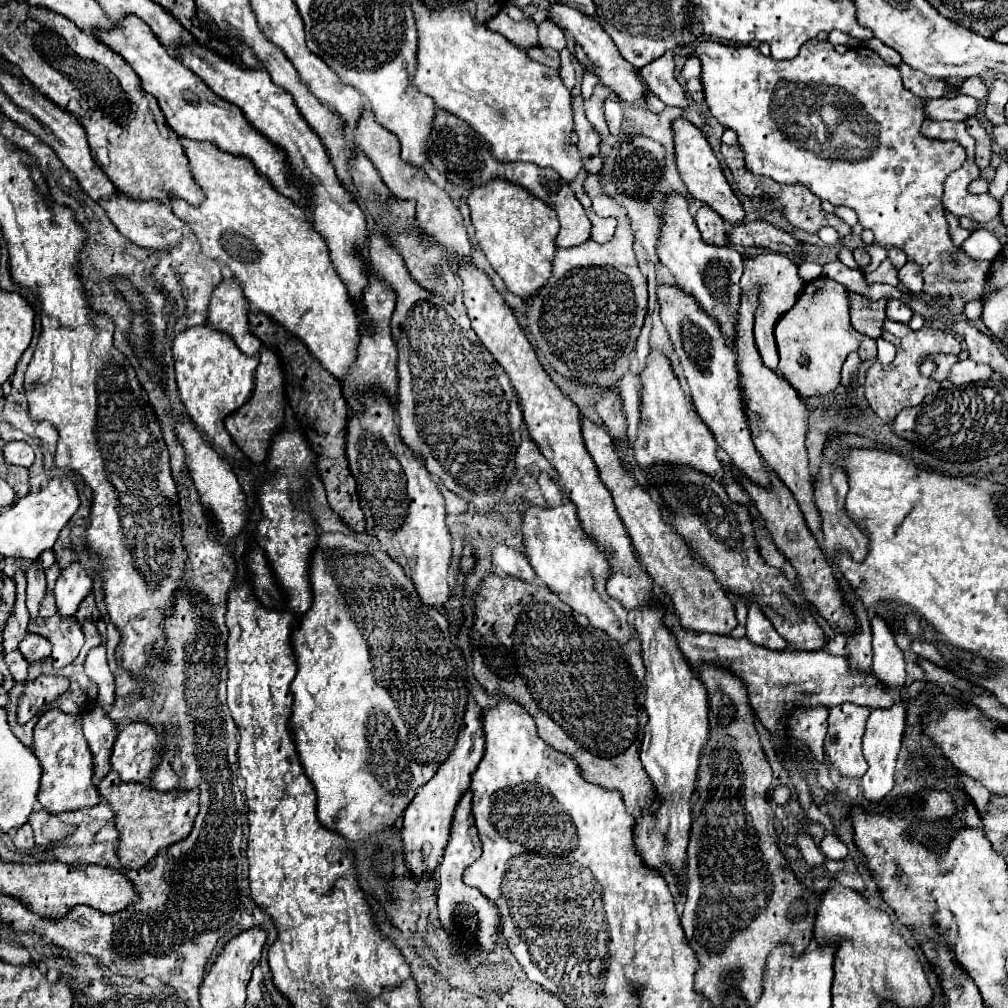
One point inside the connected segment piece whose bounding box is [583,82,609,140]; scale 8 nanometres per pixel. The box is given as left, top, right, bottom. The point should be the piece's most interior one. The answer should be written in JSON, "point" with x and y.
{"point":[593,107]}

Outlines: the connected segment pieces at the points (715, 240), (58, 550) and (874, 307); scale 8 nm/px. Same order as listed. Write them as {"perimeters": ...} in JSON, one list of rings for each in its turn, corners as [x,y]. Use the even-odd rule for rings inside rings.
{"perimeters":[[[[701,206],[695,214],[695,222],[699,226],[699,232],[703,236],[703,240],[707,240],[709,244],[715,246],[725,246],[727,244],[727,236],[725,236],[725,222],[723,218],[709,206]]],[[[69,526],[61,530],[61,534],[59,534],[59,538],[57,538],[55,546],[53,546],[53,552],[55,552],[55,558],[57,558],[61,568],[65,568],[65,566],[69,566],[71,562],[77,560],[77,554],[75,554],[71,538],[69,538]]],[[[851,294],[851,324],[861,334],[877,340],[881,336],[881,324],[885,320],[887,300],[867,300],[865,296]]]]}

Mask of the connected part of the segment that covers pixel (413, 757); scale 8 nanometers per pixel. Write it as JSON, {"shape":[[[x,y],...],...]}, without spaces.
{"shape":[[[321,532],[317,536],[317,544],[315,548],[311,550],[311,562],[309,562],[309,584],[311,584],[311,592],[313,592],[313,602],[311,602],[311,608],[303,614],[303,616],[297,616],[295,624],[293,624],[293,630],[291,630],[291,646],[293,646],[293,652],[295,652],[295,658],[297,658],[297,676],[293,678],[291,682],[291,694],[293,694],[293,710],[291,710],[291,718],[289,718],[289,724],[291,730],[295,732],[295,748],[299,752],[299,760],[303,764],[303,770],[307,774],[307,778],[313,782],[315,786],[315,792],[317,792],[317,816],[321,820],[321,824],[325,828],[329,828],[331,832],[337,832],[341,834],[343,838],[347,840],[353,840],[353,842],[369,842],[373,834],[381,834],[385,832],[387,828],[391,828],[395,824],[395,820],[401,816],[401,812],[407,808],[407,804],[413,800],[417,788],[421,788],[425,782],[429,782],[433,778],[433,774],[439,770],[439,766],[443,764],[443,760],[449,756],[449,752],[453,750],[455,742],[457,742],[457,734],[459,734],[459,728],[461,728],[461,722],[463,722],[463,712],[465,712],[465,704],[467,704],[467,686],[465,686],[465,680],[463,680],[463,674],[459,670],[459,656],[455,652],[455,644],[451,642],[451,636],[449,636],[449,622],[447,618],[443,616],[441,610],[437,610],[435,606],[427,606],[419,600],[419,594],[415,592],[415,584],[411,584],[411,580],[407,580],[403,568],[399,564],[395,564],[387,552],[383,548],[377,548],[373,544],[363,544],[363,540],[355,538],[355,536],[345,536],[345,534],[329,534],[329,532]]]}

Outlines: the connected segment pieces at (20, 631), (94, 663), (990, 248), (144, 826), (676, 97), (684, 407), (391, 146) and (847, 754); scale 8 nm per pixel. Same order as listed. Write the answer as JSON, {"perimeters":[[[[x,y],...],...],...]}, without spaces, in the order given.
{"perimeters":[[[[19,568],[13,576],[15,584],[17,584],[17,598],[15,598],[15,606],[11,612],[11,618],[7,620],[5,628],[3,628],[3,648],[5,652],[9,650],[17,650],[19,640],[25,638],[27,634],[27,624],[29,624],[29,612],[25,606],[25,572]]],[[[103,644],[89,652],[87,662],[85,662],[85,672],[99,686],[97,702],[105,708],[111,708],[115,704],[115,680],[113,680],[113,674],[109,670],[109,666],[107,666]]],[[[979,228],[975,230],[965,242],[963,242],[963,250],[975,258],[975,260],[993,260],[999,250],[1001,250],[1001,242],[995,238],[995,234]]],[[[111,770],[97,786],[101,798],[115,810],[115,826],[119,830],[119,860],[125,868],[145,866],[159,850],[187,838],[191,834],[195,816],[199,812],[199,790],[159,792],[139,782],[123,782]]],[[[665,52],[659,60],[641,68],[639,74],[645,80],[647,88],[655,96],[665,100],[667,106],[677,106],[677,108],[689,106],[687,96],[685,96],[685,88],[675,80],[675,62],[673,62],[671,52]]],[[[651,348],[647,356],[647,366],[639,376],[641,376],[641,406],[639,406],[641,422],[639,422],[637,440],[633,442],[635,460],[639,468],[647,472],[653,464],[673,462],[715,476],[721,470],[721,462],[717,458],[719,444],[715,442],[705,422],[697,416],[691,400],[681,390],[679,378],[671,368],[669,358],[665,358],[661,350]]],[[[363,108],[363,116],[359,118],[359,124],[355,126],[353,136],[355,136],[355,144],[379,168],[381,178],[387,184],[387,188],[397,198],[417,200],[417,224],[419,224],[419,228],[425,230],[435,242],[439,242],[449,252],[451,258],[453,258],[453,254],[459,254],[459,256],[465,256],[465,258],[471,260],[471,244],[469,244],[467,230],[463,226],[463,218],[461,218],[459,210],[455,208],[449,194],[429,180],[429,176],[425,174],[423,168],[415,168],[413,164],[407,164],[407,162],[401,160],[401,144],[399,144],[397,136],[393,132],[387,132],[373,118],[373,112],[367,110],[367,108]]],[[[841,704],[829,710],[829,732],[825,736],[825,758],[841,776],[861,778],[867,772],[867,762],[861,754],[861,738],[869,708]]]]}

